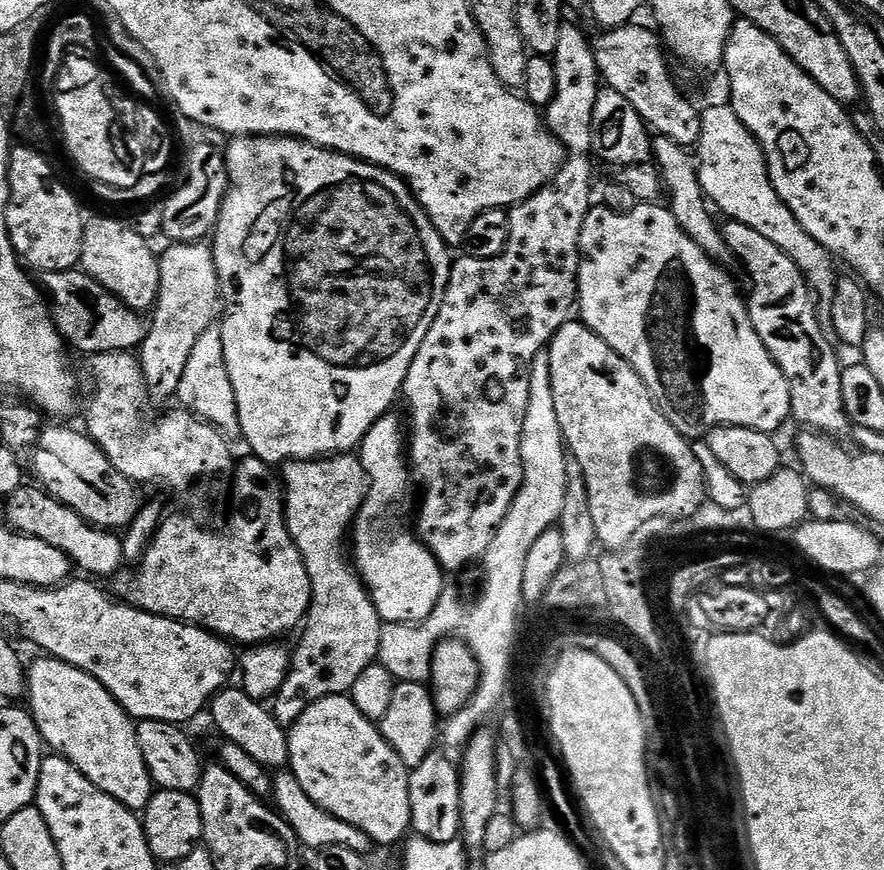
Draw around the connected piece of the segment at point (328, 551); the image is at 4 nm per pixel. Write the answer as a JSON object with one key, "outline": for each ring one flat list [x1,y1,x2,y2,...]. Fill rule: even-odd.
{"outline":[[341,454,314,460,287,461,282,468,282,483,286,489,288,529,302,554,306,574,310,574,312,583,312,607,308,610,306,623,302,628,304,637,301,638,296,652,294,648,291,653,292,664,288,667,288,677,274,697,276,721,291,726,295,720,302,718,304,711,314,702,327,696,351,693,358,674,362,674,366,666,377,663,382,621,368,587,350,559,349,549,344,549,344,540,346,544,366,491,366,477,359,455]]}

